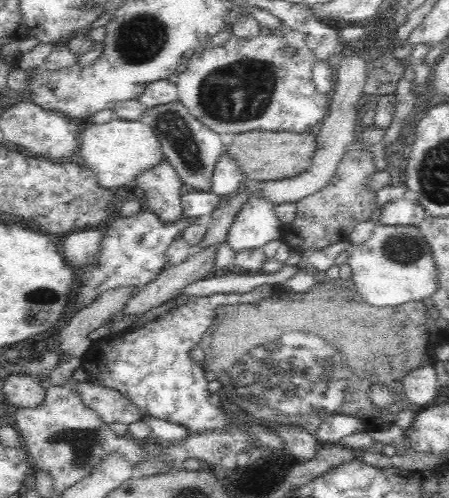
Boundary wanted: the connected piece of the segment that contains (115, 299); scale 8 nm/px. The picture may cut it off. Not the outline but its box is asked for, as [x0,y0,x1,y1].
[56,287,131,358]

